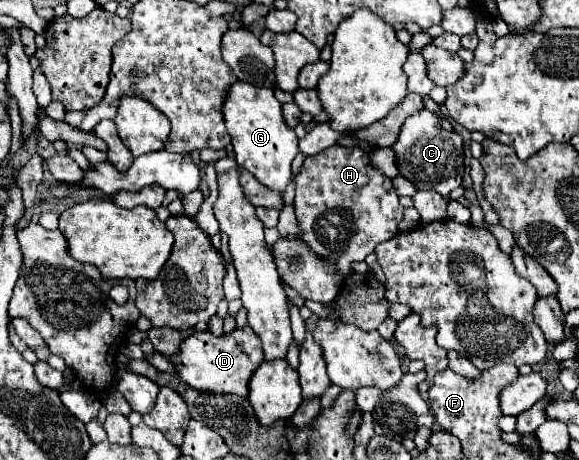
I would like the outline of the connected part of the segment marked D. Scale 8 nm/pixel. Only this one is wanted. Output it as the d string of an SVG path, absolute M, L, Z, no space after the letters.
M250 326L236 328L232 334L224 334L222 338L216 338L210 330L204 330L188 336L180 346L180 354L170 356L170 360L176 364L178 376L188 386L200 392L226 392L246 398L250 376L262 362L262 340L250 332Z

